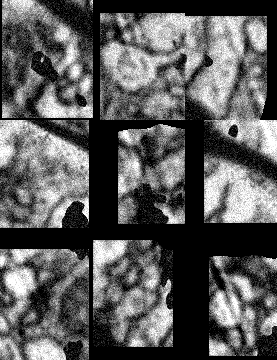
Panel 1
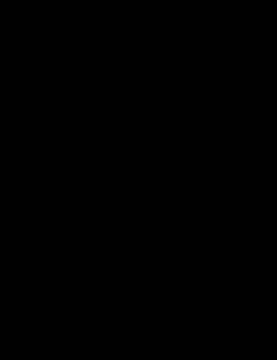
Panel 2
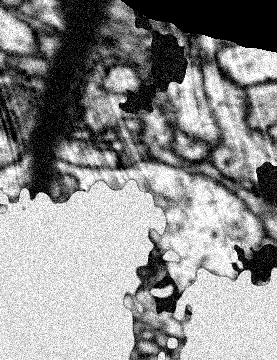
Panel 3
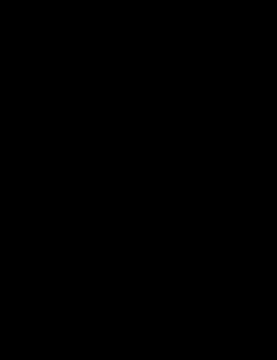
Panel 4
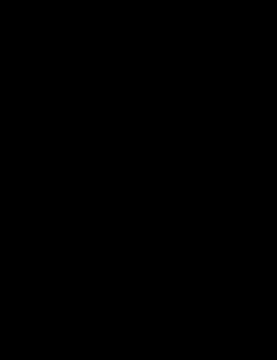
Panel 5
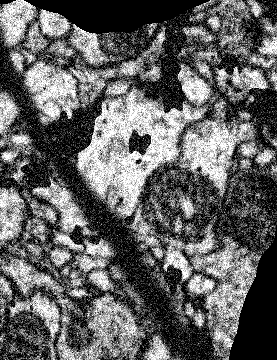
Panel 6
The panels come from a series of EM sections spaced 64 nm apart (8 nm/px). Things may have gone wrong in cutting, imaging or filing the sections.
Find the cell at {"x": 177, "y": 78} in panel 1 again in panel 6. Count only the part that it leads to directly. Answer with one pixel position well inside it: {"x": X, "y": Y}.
{"x": 59, "y": 258}

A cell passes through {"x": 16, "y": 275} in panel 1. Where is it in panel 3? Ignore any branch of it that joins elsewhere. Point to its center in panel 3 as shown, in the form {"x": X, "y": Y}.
{"x": 207, "y": 237}

